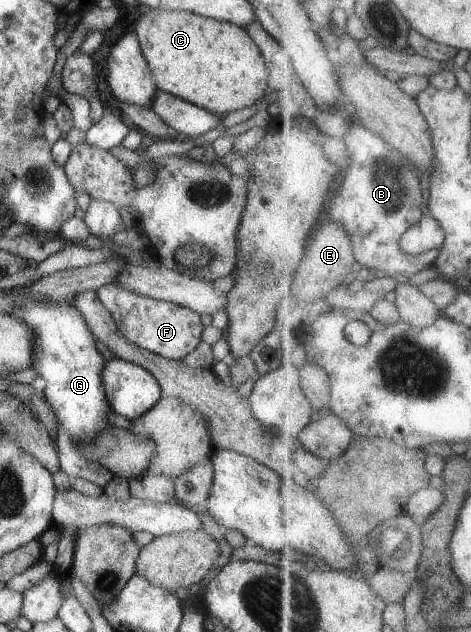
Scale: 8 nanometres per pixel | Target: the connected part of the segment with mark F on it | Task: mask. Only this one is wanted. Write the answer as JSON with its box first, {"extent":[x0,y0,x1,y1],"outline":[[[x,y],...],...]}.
{"extent":[96,283,204,361],"outline":[[[118,283],[103,285],[96,293],[111,313],[121,334],[135,346],[168,359],[181,361],[202,341],[200,336],[204,326],[200,314],[190,308],[135,294]]]}

